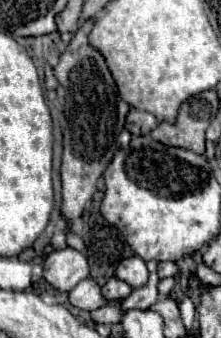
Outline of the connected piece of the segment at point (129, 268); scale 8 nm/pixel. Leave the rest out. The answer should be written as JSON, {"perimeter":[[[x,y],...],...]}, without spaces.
{"perimeter":[[[140,257],[122,259],[120,265],[116,267],[116,277],[126,281],[132,289],[140,289],[140,287],[144,287],[148,283],[146,263]]]}

